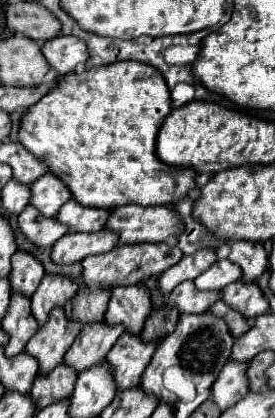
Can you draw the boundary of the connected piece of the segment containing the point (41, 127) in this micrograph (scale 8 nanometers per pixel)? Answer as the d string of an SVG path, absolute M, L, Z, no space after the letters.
M114 63L114 67L92 67L84 73L60 77L60 83L42 103L30 107L20 127L22 145L40 157L48 169L60 177L72 191L72 197L86 207L122 207L122 205L172 205L184 199L194 187L198 173L192 167L168 167L156 155L156 137L164 117L172 109L166 79L158 69L146 63Z

